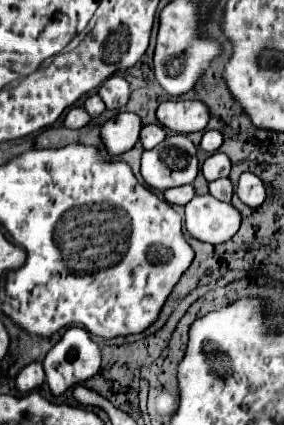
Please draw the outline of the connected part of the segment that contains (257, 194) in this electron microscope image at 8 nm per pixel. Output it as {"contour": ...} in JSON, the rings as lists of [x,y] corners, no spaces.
{"contour":[[[244,172],[240,176],[240,182],[236,186],[236,194],[240,196],[240,200],[248,206],[260,206],[266,200],[266,186],[264,182],[252,174],[252,172]]]}

